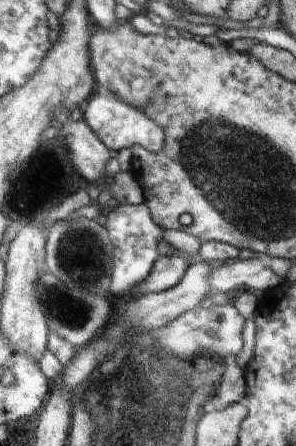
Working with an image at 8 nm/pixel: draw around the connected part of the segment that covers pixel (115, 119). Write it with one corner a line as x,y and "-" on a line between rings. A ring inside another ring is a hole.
99,88
82,106
84,122
110,150
120,151
122,148
134,145
143,146
146,150
159,153
165,147
165,132
154,121
151,121
141,110
128,106
110,92
100,91

